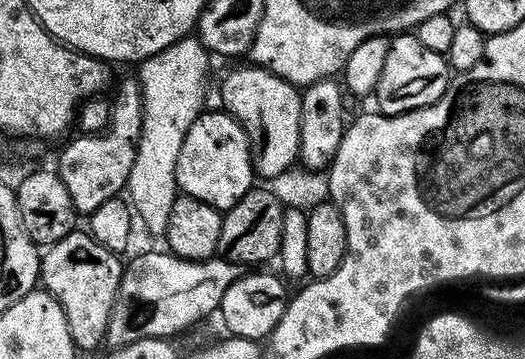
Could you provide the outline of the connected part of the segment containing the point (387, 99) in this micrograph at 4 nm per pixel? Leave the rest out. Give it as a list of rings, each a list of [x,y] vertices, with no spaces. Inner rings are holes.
[[[396,35],[391,38],[389,54],[377,81],[374,99],[379,112],[393,117],[406,111],[424,109],[446,91],[450,80],[448,58],[438,51],[430,51],[415,35]]]

